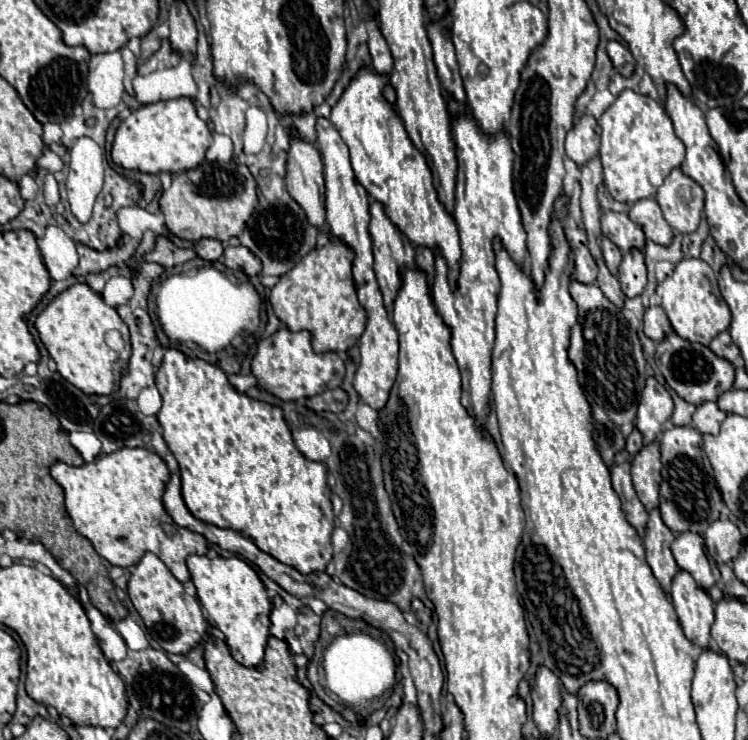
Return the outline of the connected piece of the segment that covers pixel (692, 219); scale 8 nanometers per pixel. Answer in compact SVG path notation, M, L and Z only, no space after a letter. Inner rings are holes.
M674 168L664 184L658 188L656 200L664 212L666 222L678 232L694 232L700 224L704 210L704 190L690 176L686 176L680 168ZM680 188L690 188L692 198L682 198Z

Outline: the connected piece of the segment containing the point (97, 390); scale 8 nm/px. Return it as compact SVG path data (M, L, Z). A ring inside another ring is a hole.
M74 284L66 292L58 294L38 316L36 330L44 342L48 354L58 366L58 372L76 388L86 394L114 394L120 388L122 368L128 366L130 358L130 338L128 326L122 322L118 312L108 306L102 296L98 296L86 284ZM108 330L118 330L126 342L122 352L114 352L106 346L104 334Z

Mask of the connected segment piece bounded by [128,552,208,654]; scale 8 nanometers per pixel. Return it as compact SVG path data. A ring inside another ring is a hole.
M148 552L134 568L128 582L128 594L136 610L140 612L150 636L170 654L188 654L204 636L208 622L204 620L200 602L186 594L182 584L166 568L166 564L152 552Z

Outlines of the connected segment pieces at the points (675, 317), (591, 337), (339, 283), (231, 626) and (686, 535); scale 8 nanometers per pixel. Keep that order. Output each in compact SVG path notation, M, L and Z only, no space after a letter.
M688 258L680 260L664 282L656 286L656 294L662 298L662 308L674 328L674 332L690 342L700 342L704 346L710 344L710 340L724 332L732 320L728 304L718 296L716 284L710 282L710 278L704 274L710 272L710 266L700 258Z
M572 280L570 282L570 294L572 294L572 298L578 304L578 322L574 324L572 334L570 334L568 356L570 356L572 364L578 370L580 386L582 386L586 398L592 404L592 410L594 410L594 440L596 440L596 448L598 448L602 460L606 464L612 464L616 452L624 450L626 438L628 438L628 434L634 428L636 404L640 400L640 388L644 388L644 376L646 376L642 346L640 346L640 340L638 340L636 332L630 328L628 320L624 318L622 310L616 308L604 296L604 292L600 292L598 286L588 286L588 284L582 284L578 280Z
M332 236L326 246L308 252L270 292L274 314L294 332L312 332L312 346L316 352L346 352L356 344L366 328L366 310L356 296L352 260L352 248Z
M188 556L188 570L198 590L198 598L212 622L226 634L232 656L244 666L258 666L264 660L266 640L270 636L270 610L272 602L266 594L266 586L258 578L256 570L242 558L208 558Z
M682 532L672 542L672 554L676 564L690 572L692 578L704 588L712 588L716 584L716 576L712 572L710 560L704 550L704 538L696 532Z

